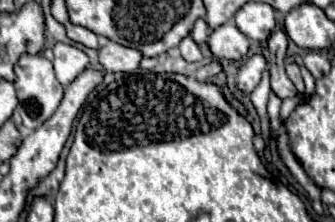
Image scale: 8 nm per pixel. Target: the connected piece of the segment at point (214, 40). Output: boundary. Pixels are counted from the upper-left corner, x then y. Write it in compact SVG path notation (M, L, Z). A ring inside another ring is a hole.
M228 20L210 32L208 46L218 60L242 60L248 52L248 38L236 28L234 20Z

